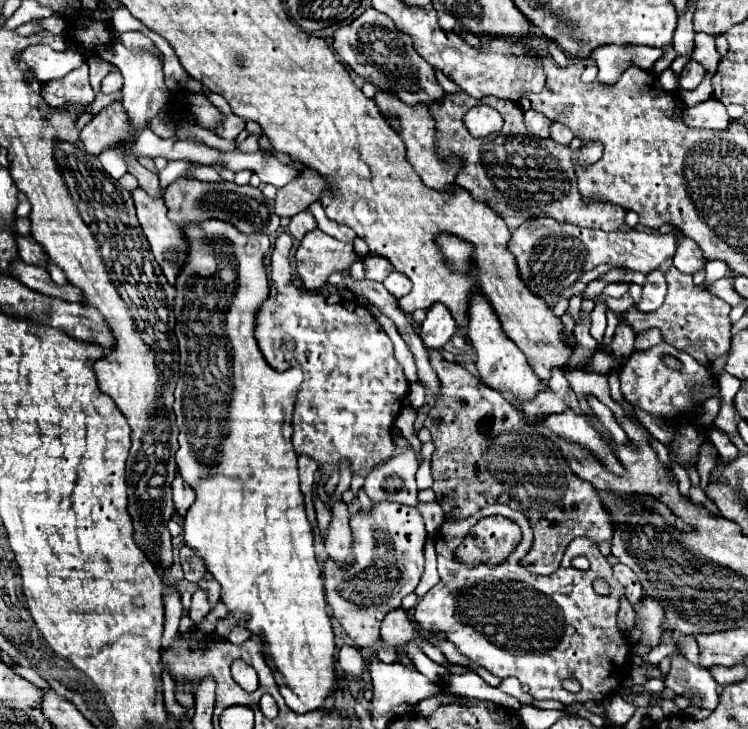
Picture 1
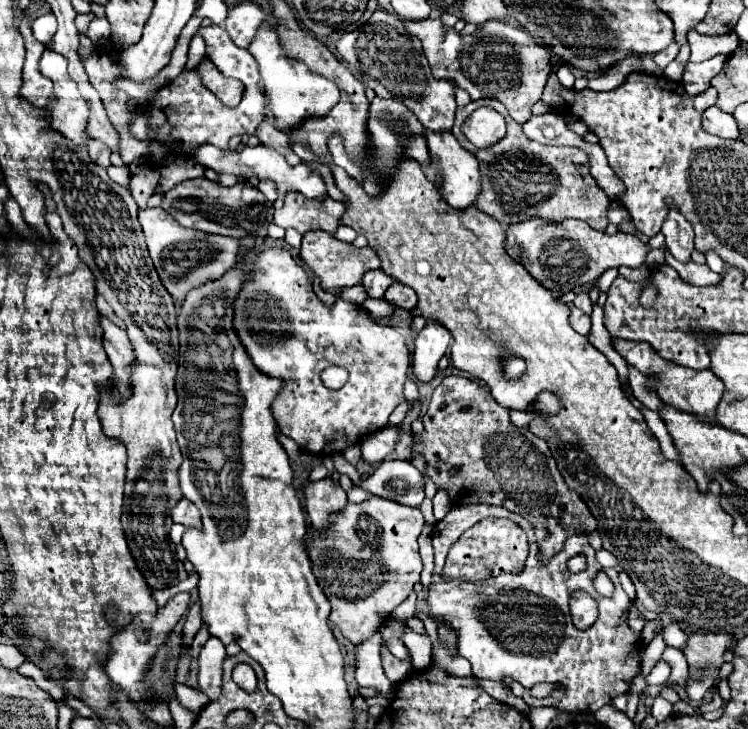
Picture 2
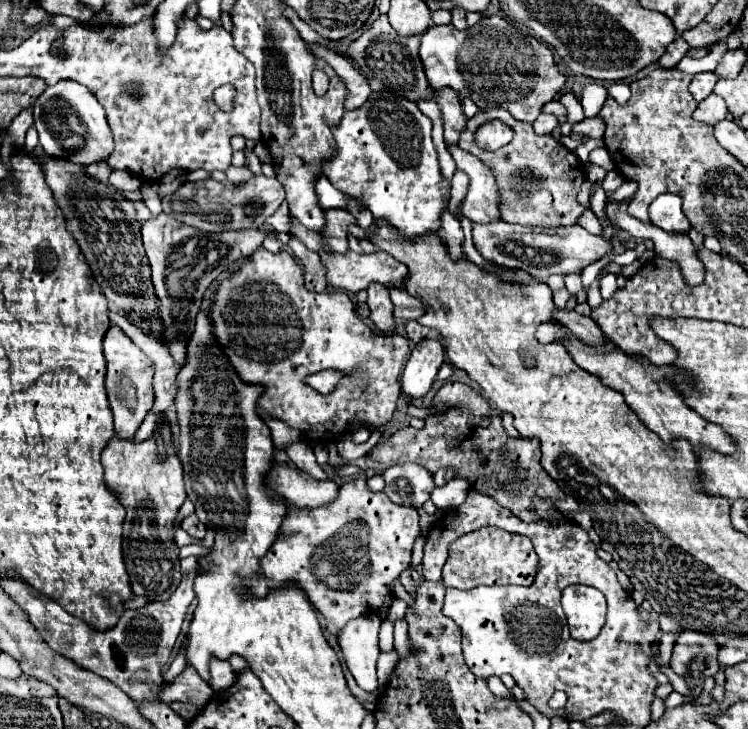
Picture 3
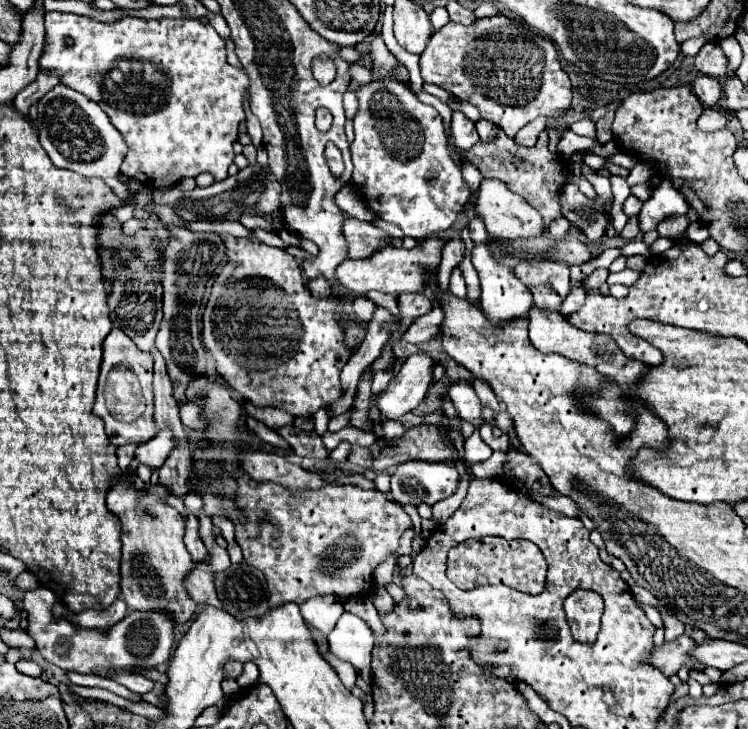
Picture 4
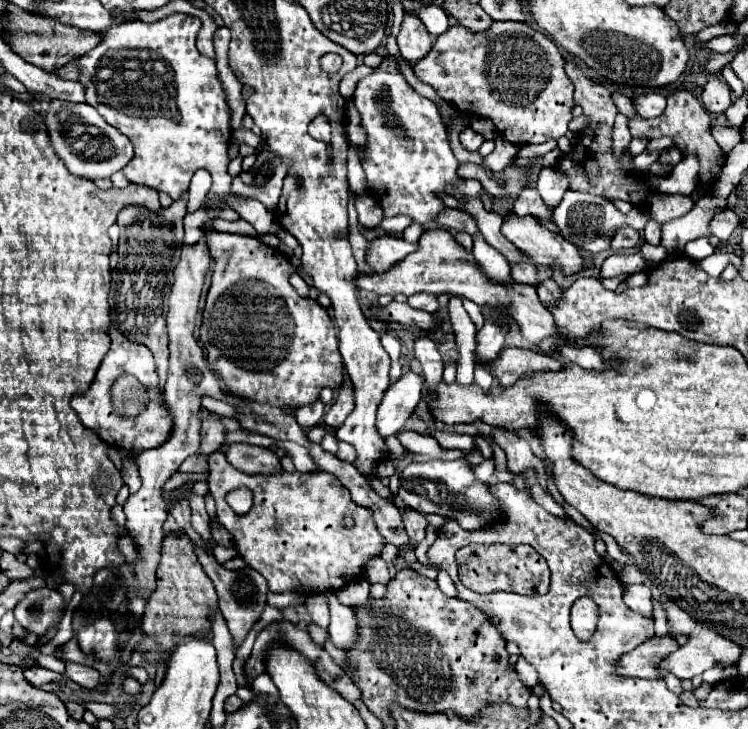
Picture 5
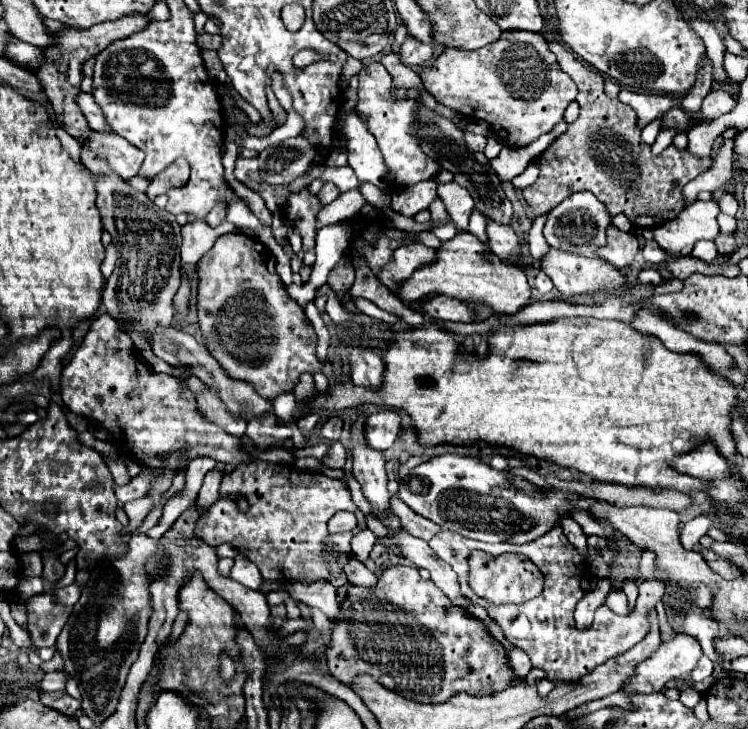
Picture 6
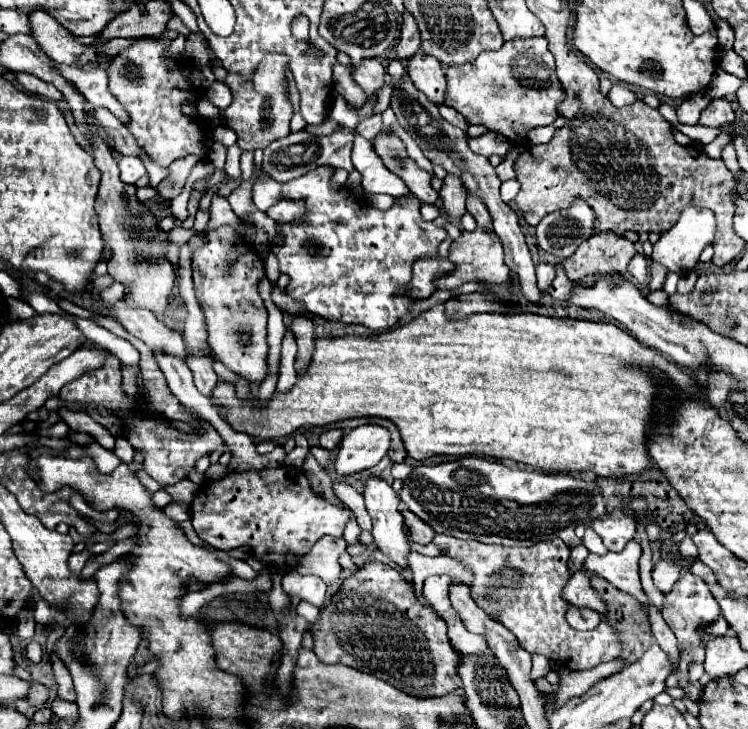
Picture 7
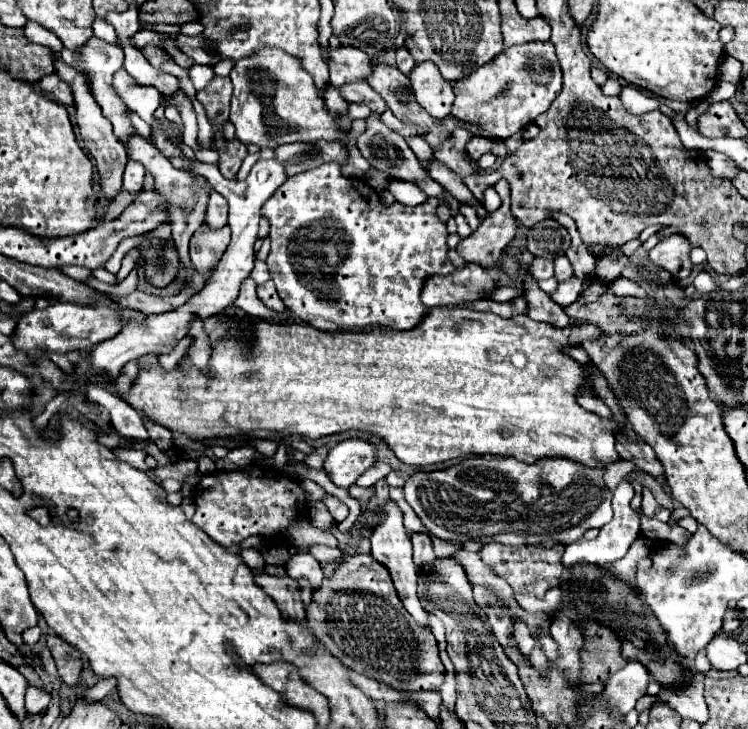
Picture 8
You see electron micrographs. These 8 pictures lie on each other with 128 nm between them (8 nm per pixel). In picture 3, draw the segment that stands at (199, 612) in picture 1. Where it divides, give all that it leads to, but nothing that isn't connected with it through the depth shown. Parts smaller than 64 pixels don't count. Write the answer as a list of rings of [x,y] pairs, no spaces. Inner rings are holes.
[[[184,638],[182,648],[178,650],[178,654],[176,654],[174,662],[168,666],[168,670],[166,670],[166,674],[164,674],[164,680],[170,680],[170,678],[180,676],[180,672],[184,670],[184,666],[186,666],[186,660],[184,660],[184,648],[186,648],[186,646],[188,646],[188,638]]]

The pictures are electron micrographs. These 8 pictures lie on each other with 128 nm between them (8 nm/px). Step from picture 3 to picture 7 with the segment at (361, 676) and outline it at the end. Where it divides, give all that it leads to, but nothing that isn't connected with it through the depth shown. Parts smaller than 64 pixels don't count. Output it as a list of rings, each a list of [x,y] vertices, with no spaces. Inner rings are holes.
[[[292,570],[284,576],[282,588],[286,594],[298,600],[306,600],[318,608],[322,608],[326,602],[326,584],[318,576],[302,576]]]

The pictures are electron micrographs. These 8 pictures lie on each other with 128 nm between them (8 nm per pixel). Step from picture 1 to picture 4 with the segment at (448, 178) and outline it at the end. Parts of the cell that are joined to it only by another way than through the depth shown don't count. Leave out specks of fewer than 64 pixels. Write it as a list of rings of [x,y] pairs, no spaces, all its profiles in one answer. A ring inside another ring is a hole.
[[[482,178],[478,196],[472,204],[478,218],[482,218],[486,230],[494,236],[504,238],[520,238],[520,236],[540,236],[542,234],[542,218],[540,214],[516,192],[512,192],[504,182],[496,178]]]

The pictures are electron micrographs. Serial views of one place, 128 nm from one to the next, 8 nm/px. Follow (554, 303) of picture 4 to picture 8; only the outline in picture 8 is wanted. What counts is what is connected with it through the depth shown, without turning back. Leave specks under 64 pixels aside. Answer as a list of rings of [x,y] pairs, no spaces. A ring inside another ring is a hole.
[[[436,160],[436,162],[432,162],[430,166],[426,166],[426,164],[422,164],[422,166],[424,166],[424,168],[430,172],[430,176],[432,176],[442,188],[446,188],[456,200],[460,200],[460,202],[464,202],[464,204],[470,204],[480,218],[484,218],[484,216],[488,214],[486,208],[484,208],[484,204],[480,204],[480,202],[474,198],[474,194],[468,190],[468,186],[466,186],[452,170],[448,170],[444,164],[440,164],[440,162]]]

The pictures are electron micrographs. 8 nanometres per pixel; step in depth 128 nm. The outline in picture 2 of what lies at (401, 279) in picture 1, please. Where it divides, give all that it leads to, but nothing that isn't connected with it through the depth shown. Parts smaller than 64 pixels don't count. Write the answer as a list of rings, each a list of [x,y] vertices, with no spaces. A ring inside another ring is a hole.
[[[392,282],[392,286],[388,288],[388,292],[384,294],[384,298],[392,304],[398,304],[400,308],[406,308],[406,310],[412,310],[416,306],[416,292],[412,288],[408,288],[406,284],[400,284],[400,282]]]

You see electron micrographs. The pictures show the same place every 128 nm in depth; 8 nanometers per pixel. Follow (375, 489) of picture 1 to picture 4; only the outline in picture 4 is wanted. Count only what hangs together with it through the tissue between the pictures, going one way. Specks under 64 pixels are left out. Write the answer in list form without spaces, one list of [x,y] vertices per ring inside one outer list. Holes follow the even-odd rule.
[[[402,462],[392,474],[390,498],[398,504],[436,504],[456,492],[458,472],[448,462]]]

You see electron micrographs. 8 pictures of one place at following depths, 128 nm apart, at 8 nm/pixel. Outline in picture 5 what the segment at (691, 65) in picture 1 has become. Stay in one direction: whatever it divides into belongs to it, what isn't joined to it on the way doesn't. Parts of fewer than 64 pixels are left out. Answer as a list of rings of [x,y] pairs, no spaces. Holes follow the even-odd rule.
[[[716,78],[708,80],[708,84],[706,84],[704,90],[702,90],[702,104],[704,104],[704,108],[708,108],[708,112],[712,112],[712,114],[726,112],[728,106],[732,104],[728,84],[722,82],[722,80],[716,80]]]

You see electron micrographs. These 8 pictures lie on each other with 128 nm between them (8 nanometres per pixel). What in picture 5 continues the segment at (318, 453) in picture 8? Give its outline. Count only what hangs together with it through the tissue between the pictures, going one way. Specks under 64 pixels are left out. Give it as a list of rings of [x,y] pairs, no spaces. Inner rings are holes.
[[[346,374],[344,376],[344,384],[338,390],[338,398],[330,406],[330,410],[326,412],[324,422],[328,426],[332,426],[332,428],[338,428],[346,420],[346,416],[352,412],[352,408],[354,408],[354,392],[352,392],[352,382],[348,380],[348,374]]]

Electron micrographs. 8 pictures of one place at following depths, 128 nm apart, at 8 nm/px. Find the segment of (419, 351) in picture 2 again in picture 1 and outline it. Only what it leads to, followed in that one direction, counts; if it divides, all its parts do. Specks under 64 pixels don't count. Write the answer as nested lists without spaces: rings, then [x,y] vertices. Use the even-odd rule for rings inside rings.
[[[436,302],[432,304],[432,308],[426,310],[426,320],[422,322],[420,336],[426,348],[442,348],[454,336],[456,328],[456,320],[448,312],[448,308]]]

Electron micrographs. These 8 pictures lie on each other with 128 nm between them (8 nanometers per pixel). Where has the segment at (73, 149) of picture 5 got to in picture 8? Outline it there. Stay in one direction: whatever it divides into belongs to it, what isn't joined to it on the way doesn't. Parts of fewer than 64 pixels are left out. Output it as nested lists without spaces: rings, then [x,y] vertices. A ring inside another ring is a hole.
[[[128,160],[124,170],[124,188],[130,192],[140,192],[144,180],[144,166],[136,160]]]

